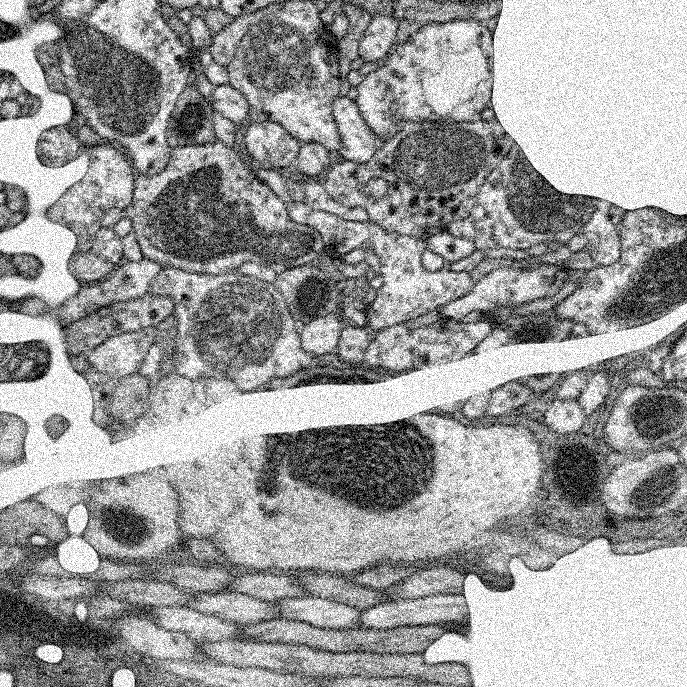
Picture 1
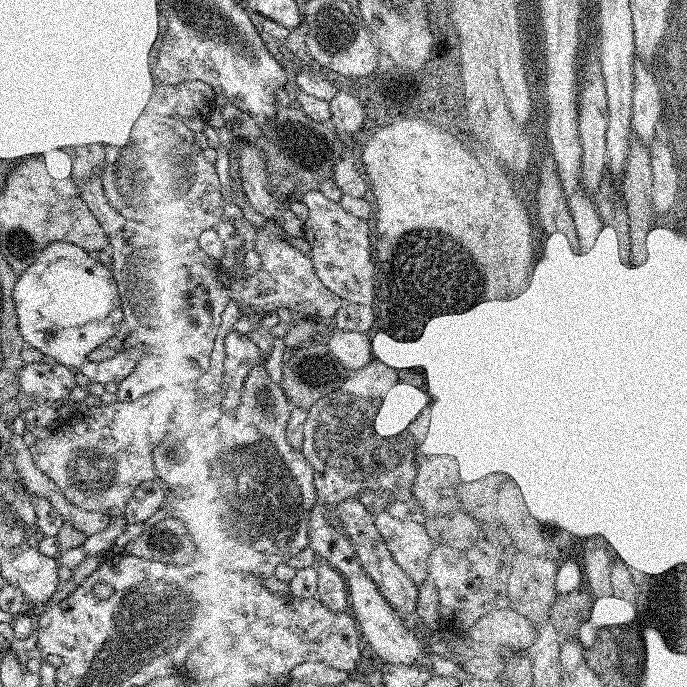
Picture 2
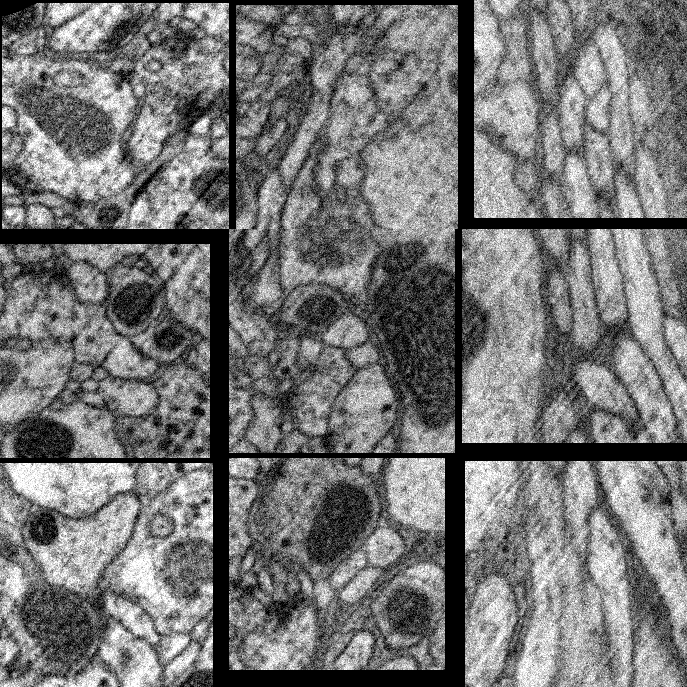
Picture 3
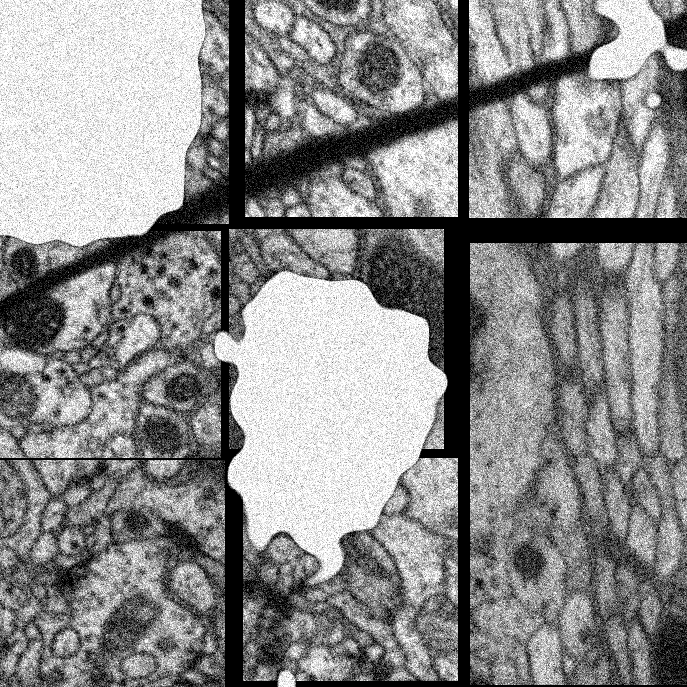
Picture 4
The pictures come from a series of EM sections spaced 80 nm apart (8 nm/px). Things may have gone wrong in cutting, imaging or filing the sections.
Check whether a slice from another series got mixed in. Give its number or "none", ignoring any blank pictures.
none

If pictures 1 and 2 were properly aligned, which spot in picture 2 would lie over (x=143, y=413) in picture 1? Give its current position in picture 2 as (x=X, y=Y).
(x=464, y=511)

